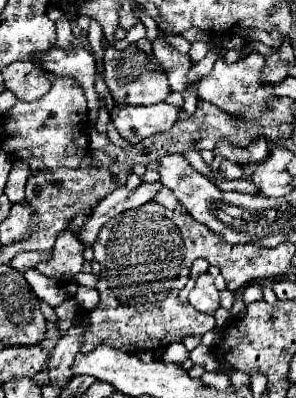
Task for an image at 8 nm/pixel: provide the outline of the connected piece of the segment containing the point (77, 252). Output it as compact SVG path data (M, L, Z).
M92 210L78 212L70 220L70 226L64 232L60 232L51 250L50 260L40 262L36 266L36 270L40 274L54 278L54 280L70 280L74 274L82 272L86 244L78 239L78 232L86 224L86 218L90 218L90 214L92 214Z

